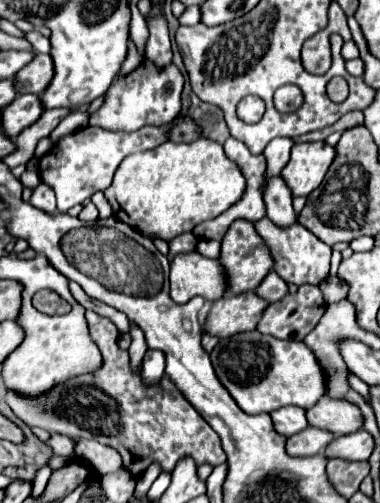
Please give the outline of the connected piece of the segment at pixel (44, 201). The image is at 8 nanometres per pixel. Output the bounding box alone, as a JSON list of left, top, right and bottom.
[30,182,56,214]

